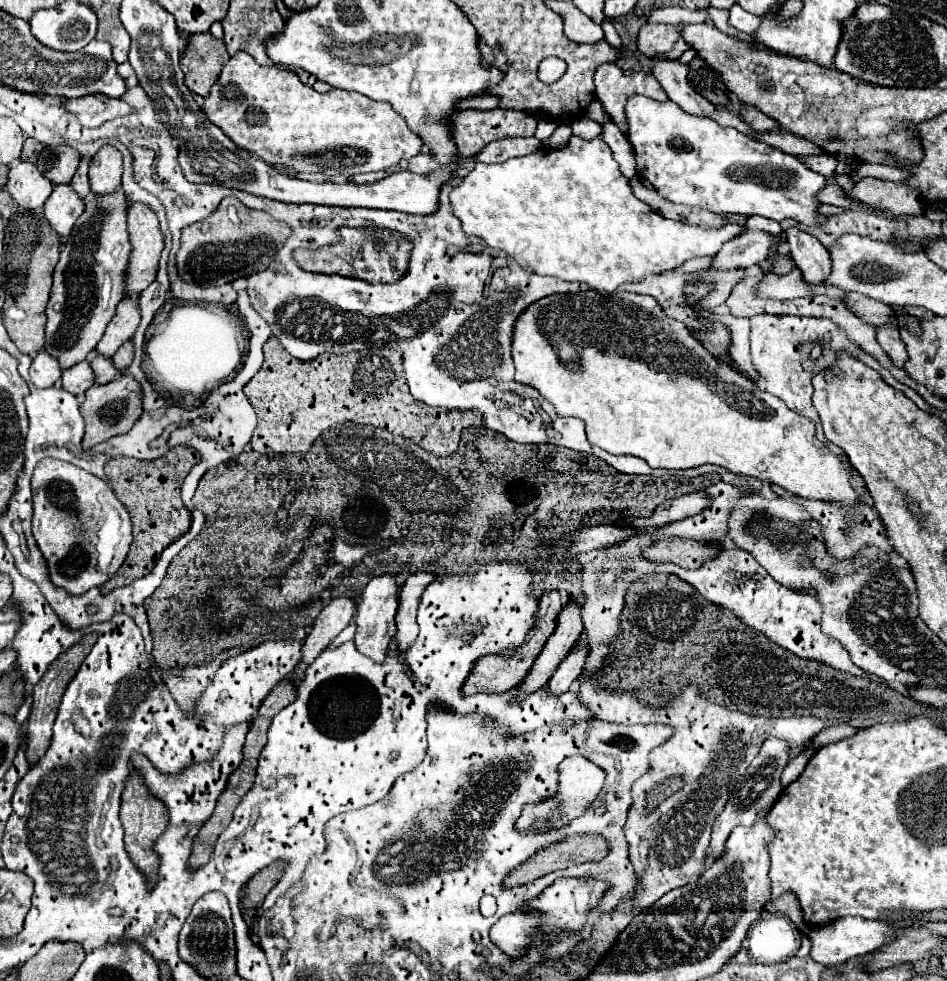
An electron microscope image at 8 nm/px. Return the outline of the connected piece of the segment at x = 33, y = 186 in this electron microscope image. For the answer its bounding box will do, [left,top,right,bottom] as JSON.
[5,162,53,210]

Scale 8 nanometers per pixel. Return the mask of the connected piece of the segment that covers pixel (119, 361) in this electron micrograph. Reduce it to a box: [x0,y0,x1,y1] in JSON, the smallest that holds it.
[113,340,133,372]

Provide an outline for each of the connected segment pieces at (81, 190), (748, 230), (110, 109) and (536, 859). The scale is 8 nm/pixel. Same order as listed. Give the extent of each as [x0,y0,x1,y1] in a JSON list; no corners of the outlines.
[[71,160,91,200],[709,216,781,270],[61,94,131,128],[505,836,607,886]]

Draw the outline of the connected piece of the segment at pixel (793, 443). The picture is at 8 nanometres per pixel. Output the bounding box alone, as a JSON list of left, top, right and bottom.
[511,290,859,504]

